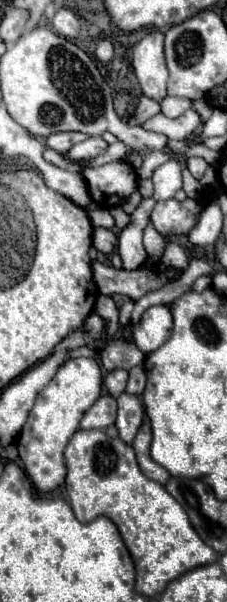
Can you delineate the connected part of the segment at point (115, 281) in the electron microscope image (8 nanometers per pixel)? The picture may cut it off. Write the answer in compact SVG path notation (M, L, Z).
M100 261L92 265L92 273L102 295L120 293L120 295L128 295L134 301L138 301L142 295L150 291L164 287L170 281L166 273L158 275L156 271L150 271L150 269L134 269L134 271L114 269Z

